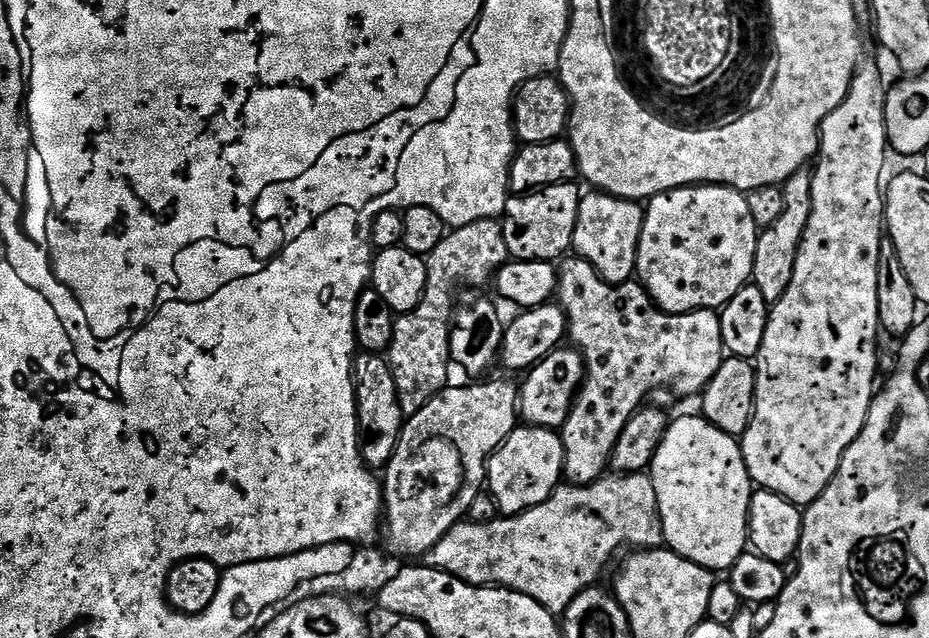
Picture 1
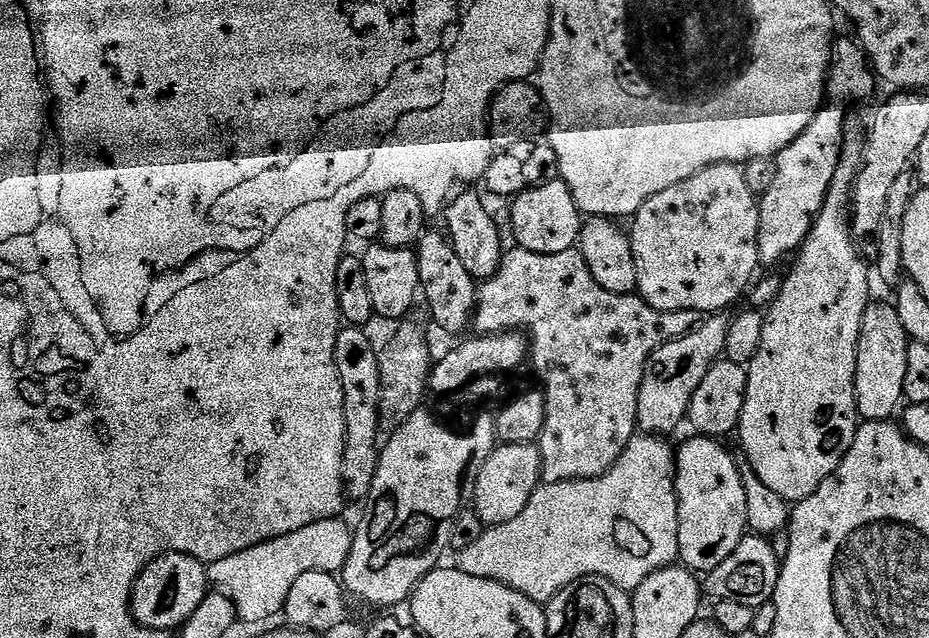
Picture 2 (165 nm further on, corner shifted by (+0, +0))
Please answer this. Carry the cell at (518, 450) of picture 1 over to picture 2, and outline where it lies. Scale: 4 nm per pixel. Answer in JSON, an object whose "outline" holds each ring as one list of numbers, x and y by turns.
{"outline":[[500,444,486,458,486,462,475,473,476,485,471,485,470,500,474,511,486,526,505,524,526,510,530,498,542,481,542,458,536,444]]}

